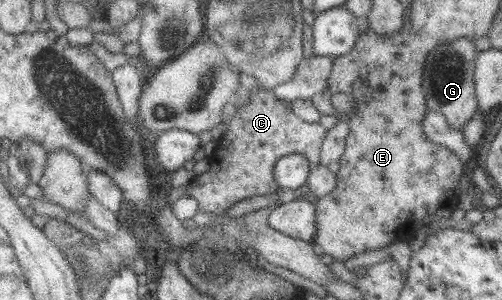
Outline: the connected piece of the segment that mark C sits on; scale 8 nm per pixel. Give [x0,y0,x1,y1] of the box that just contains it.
[184,89,326,215]

